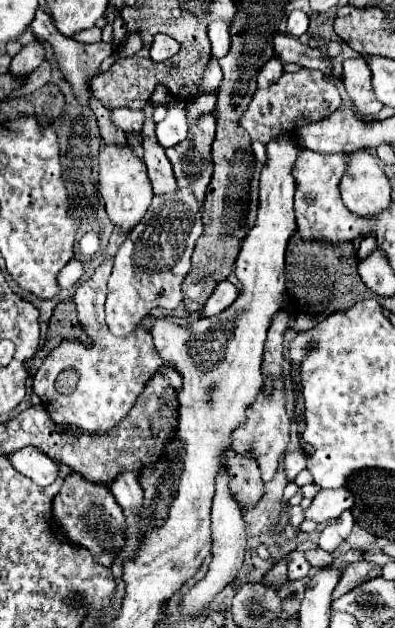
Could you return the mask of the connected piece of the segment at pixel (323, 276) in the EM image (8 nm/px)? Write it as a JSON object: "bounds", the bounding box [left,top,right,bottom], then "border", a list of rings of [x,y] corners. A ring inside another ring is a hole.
{"bounds":[286,233,378,313],"border":[[[294,233],[290,237],[288,249],[286,249],[286,291],[294,299],[296,307],[316,305],[320,313],[334,313],[334,311],[346,311],[362,299],[370,299],[370,297],[376,299],[378,295],[374,295],[374,291],[370,291],[362,283],[362,279],[356,271],[354,251],[356,249],[350,241],[318,243],[318,241],[302,239],[298,233]],[[320,291],[326,291],[332,295],[318,295]],[[326,297],[330,297],[330,303],[320,305],[320,301],[324,301]]]}

